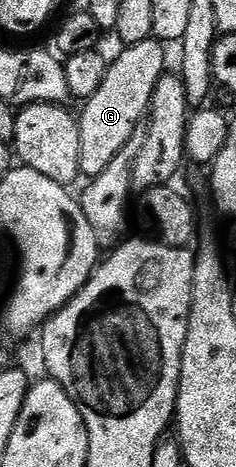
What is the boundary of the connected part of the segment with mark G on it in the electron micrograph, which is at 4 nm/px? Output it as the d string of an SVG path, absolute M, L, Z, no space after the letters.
M149 37L141 44L133 44L120 49L121 52L116 56L115 62L113 58L107 67L107 75L105 80L101 80L101 88L97 88L97 93L82 103L83 115L80 113L77 121L81 136L81 168L79 172L84 179L90 180L96 178L101 172L105 172L106 166L117 156L117 152L121 152L121 148L125 148L125 142L129 140L129 136L133 136L135 129L144 121L151 105L155 86L165 73L163 45L164 43L155 41L154 37Z

